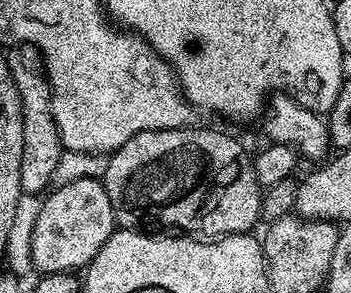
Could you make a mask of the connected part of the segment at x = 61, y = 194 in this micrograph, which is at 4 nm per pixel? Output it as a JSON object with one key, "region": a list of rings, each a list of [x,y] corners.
{"region":[[[82,178],[64,186],[55,186],[47,196],[38,207],[37,224],[33,224],[31,265],[43,276],[82,271],[93,256],[101,252],[101,244],[105,244],[117,229],[109,192],[105,192],[100,179]]]}

